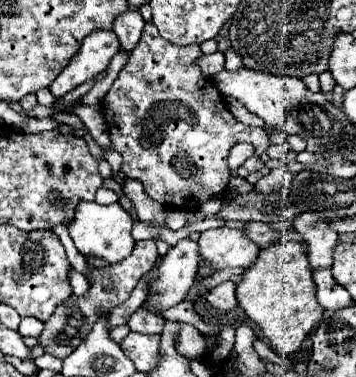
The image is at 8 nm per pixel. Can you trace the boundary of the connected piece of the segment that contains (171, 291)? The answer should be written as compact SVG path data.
M184 238L172 246L158 264L156 278L148 282L148 296L142 308L152 314L160 314L180 304L196 282L198 262L198 244L190 238Z

